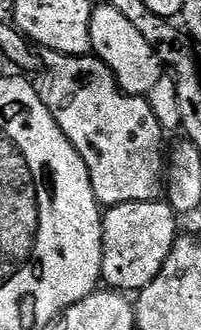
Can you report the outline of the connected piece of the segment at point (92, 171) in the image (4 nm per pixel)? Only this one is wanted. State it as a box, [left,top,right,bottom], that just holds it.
[40,51,164,208]

